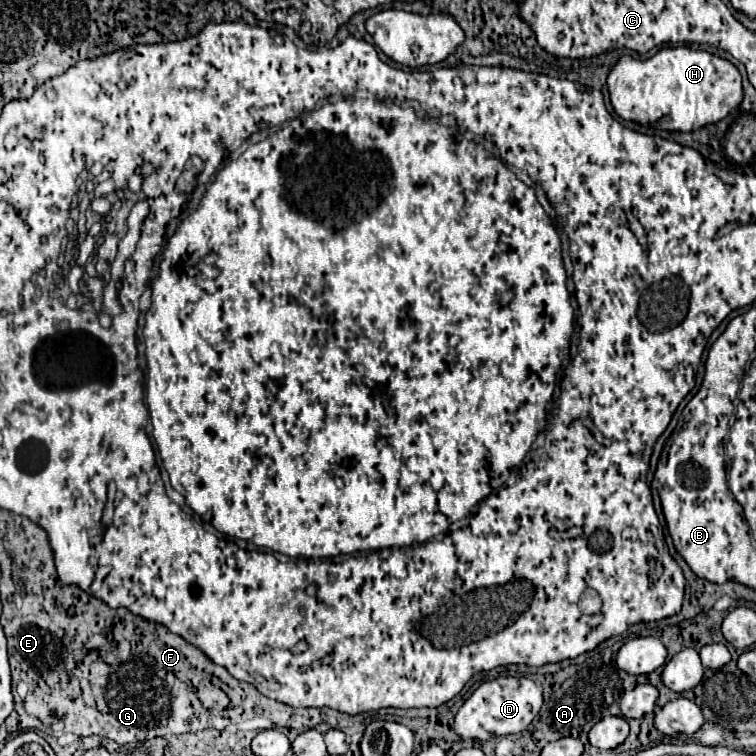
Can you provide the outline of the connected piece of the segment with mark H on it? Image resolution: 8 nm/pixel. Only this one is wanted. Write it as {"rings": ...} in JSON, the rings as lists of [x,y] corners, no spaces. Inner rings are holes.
{"rings":[[[664,47],[646,61],[638,61],[628,55],[622,57],[608,75],[608,91],[614,111],[624,121],[634,121],[658,131],[696,131],[704,125],[724,119],[742,103],[742,79],[738,69],[722,57],[710,55],[706,51],[692,51],[690,47]]]}

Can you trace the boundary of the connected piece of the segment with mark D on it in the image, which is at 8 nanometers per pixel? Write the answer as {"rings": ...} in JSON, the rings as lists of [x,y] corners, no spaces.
{"rings":[[[498,677],[494,681],[486,681],[458,709],[454,717],[454,731],[462,739],[474,741],[486,741],[490,735],[522,733],[538,715],[542,701],[540,687],[526,677]]]}

